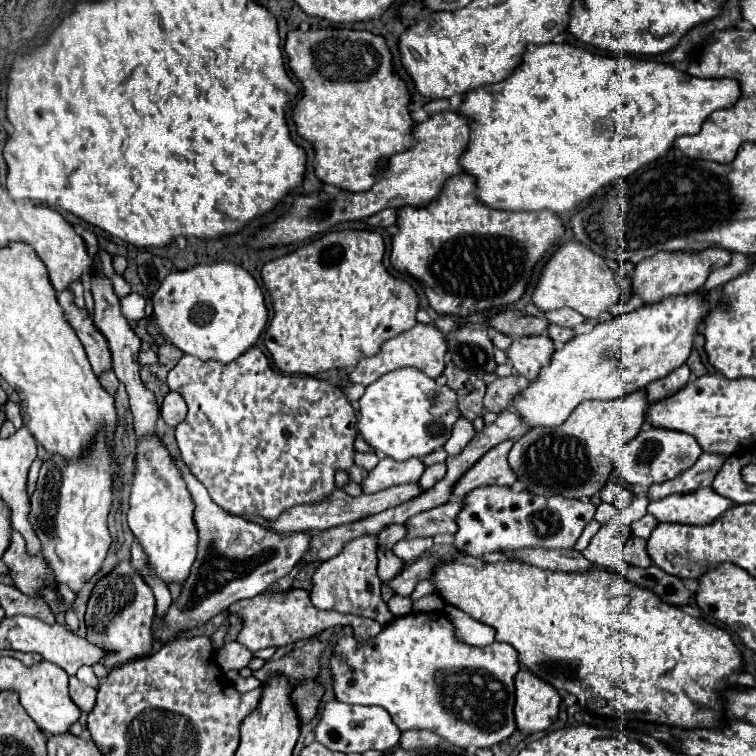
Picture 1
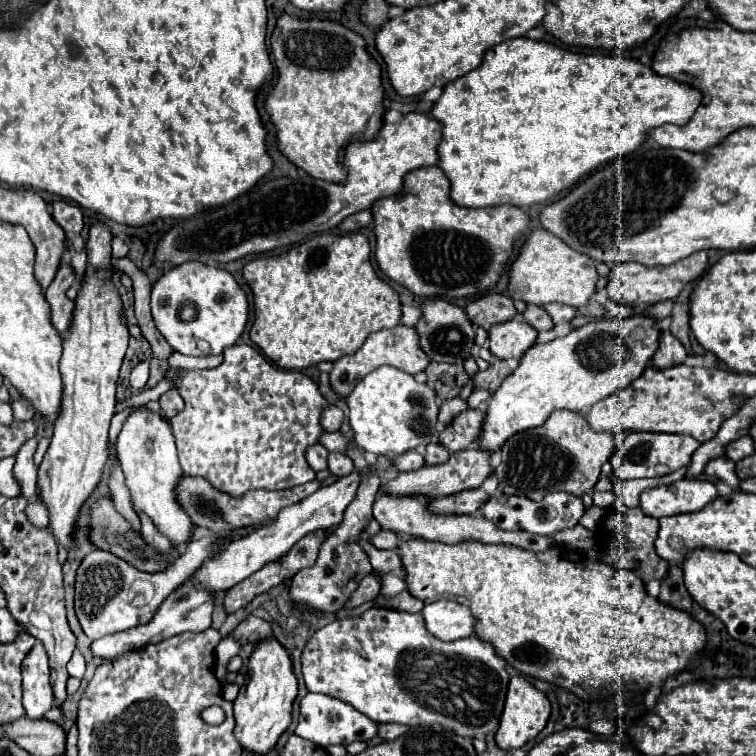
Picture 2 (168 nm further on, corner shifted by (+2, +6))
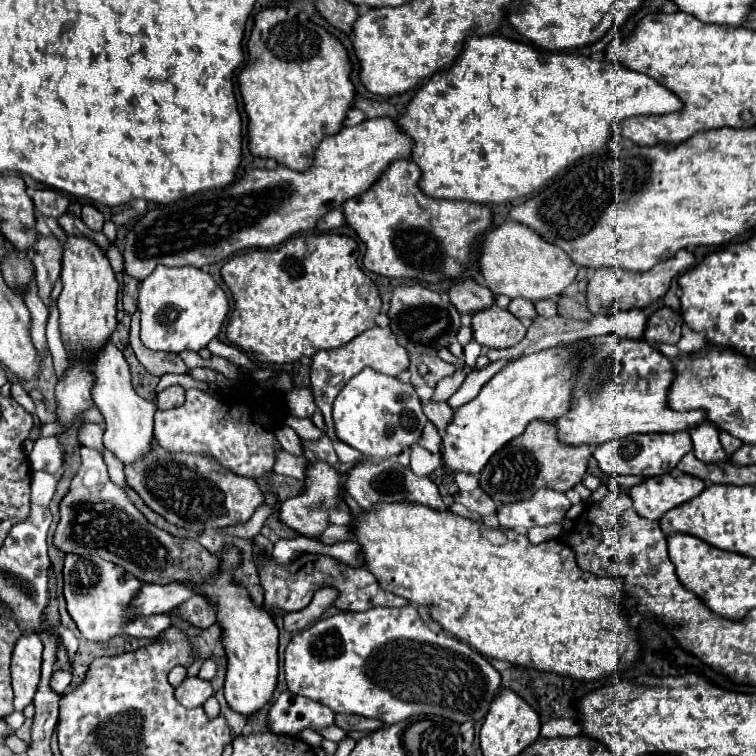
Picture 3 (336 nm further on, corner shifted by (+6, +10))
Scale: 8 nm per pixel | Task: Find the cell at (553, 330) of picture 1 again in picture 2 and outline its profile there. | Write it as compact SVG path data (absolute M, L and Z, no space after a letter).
M528 306L526 312L522 314L522 318L532 326L536 328L538 332L548 332L554 328L554 322L548 318L548 312L542 308L542 306Z

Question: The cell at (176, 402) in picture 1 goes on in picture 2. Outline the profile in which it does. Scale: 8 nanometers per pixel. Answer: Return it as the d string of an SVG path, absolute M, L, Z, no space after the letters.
M172 388L172 390L168 390L166 394L162 394L160 396L160 412L170 420L172 416L176 416L178 412L182 412L184 410L184 400L182 400L182 396L178 394L178 390L176 388Z

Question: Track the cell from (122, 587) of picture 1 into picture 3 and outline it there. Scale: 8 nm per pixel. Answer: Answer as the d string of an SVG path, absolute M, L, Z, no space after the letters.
M66 554L62 576L64 576L64 598L68 614L76 622L82 636L90 642L106 642L116 634L130 634L134 638L156 640L160 638L160 634L164 634L164 630L172 626L170 614L158 614L126 622L124 610L144 582L108 560L102 560L98 556Z

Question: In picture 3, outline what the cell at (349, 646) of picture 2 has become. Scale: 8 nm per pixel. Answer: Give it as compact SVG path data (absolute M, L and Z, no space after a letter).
M412 604L402 606L402 608L370 608L366 612L338 612L336 616L318 620L312 626L308 626L302 632L292 636L292 640L290 640L288 648L286 648L284 660L286 660L284 662L284 676L286 676L286 684L288 684L290 692L312 698L312 700L328 706L334 712L376 718L376 720L380 720L384 724L396 724L396 722L402 722L402 720L410 718L410 716L416 716L416 714L418 716L420 714L436 714L436 716L450 718L450 720L454 720L458 724L462 724L466 720L476 722L476 720L482 720L486 716L486 712L490 708L490 702L492 702L492 696L500 686L500 674L490 666L490 662L482 654L478 654L474 648L468 648L468 644L464 644L464 642L460 642L456 638L444 636L442 632L434 632L426 622L422 622L416 606L412 606Z

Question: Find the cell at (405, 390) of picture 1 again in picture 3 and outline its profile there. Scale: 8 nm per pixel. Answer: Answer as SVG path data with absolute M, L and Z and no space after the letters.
M364 368L344 384L334 400L332 418L336 436L368 458L398 456L404 448L410 448L414 442L418 442L424 424L428 422L422 412L420 398L410 384L402 384L392 376L374 372L372 368Z

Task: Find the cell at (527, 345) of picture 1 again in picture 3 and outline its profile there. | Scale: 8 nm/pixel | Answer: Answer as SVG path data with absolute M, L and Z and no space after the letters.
M490 306L472 314L472 336L482 346L510 348L518 344L524 334L526 328L508 310L498 306Z

